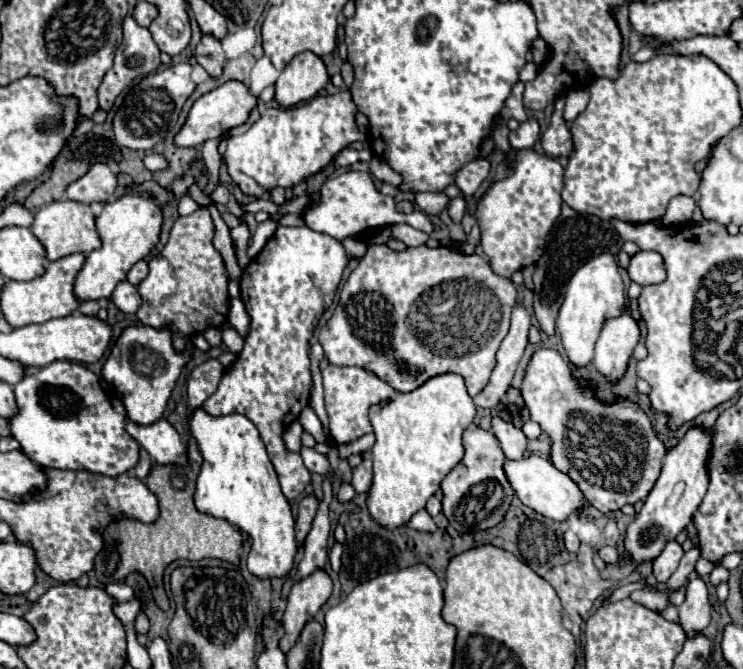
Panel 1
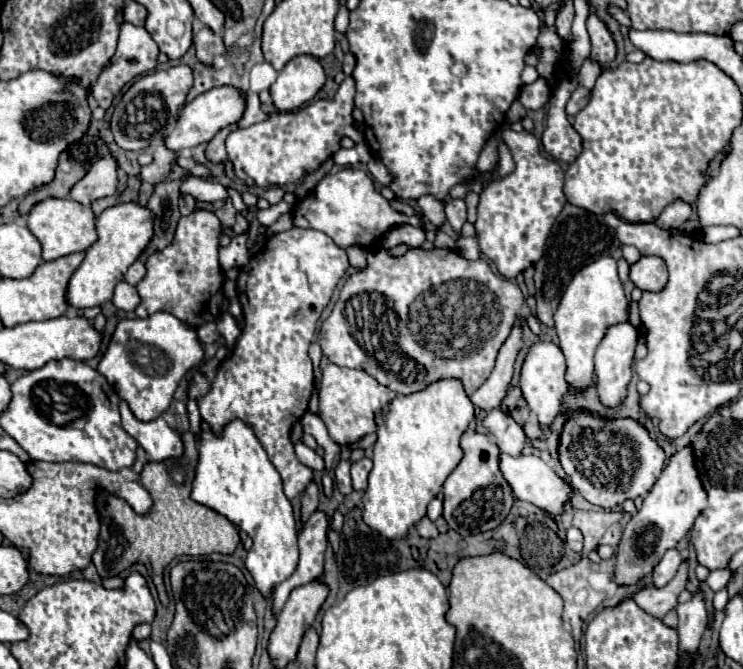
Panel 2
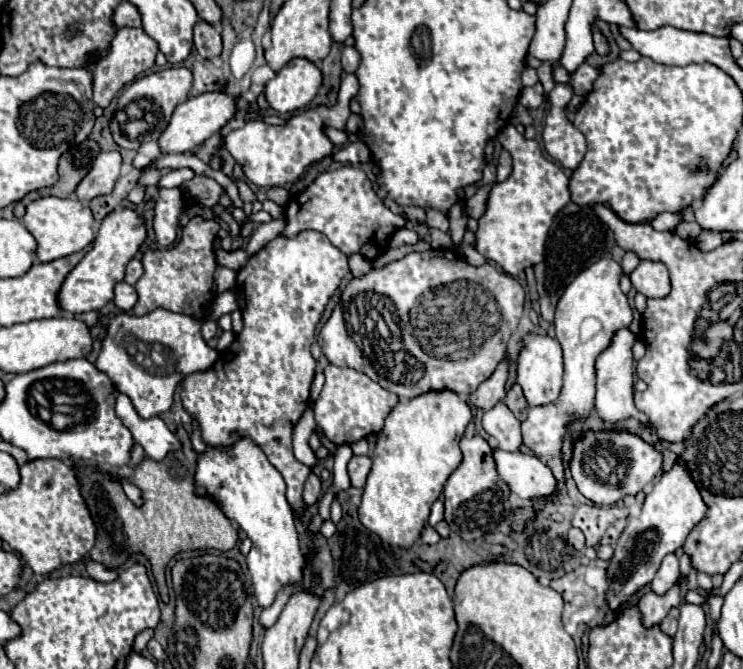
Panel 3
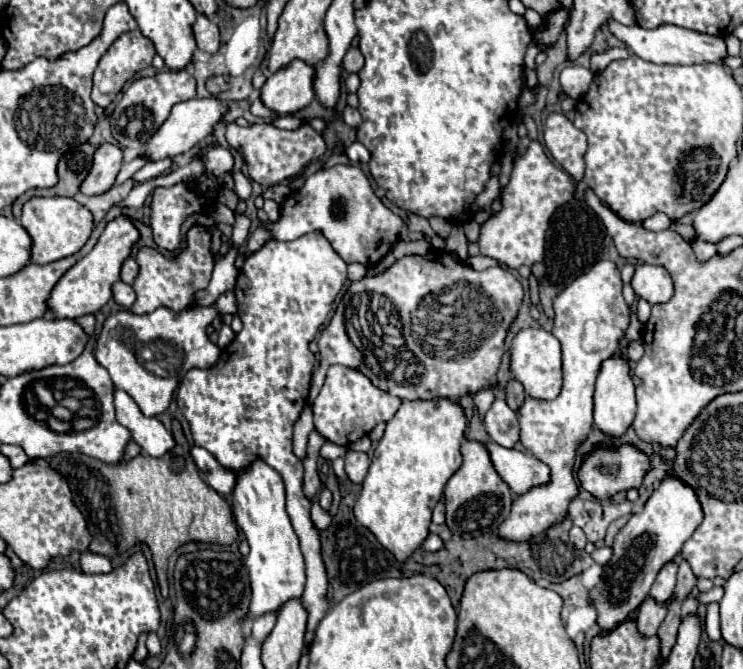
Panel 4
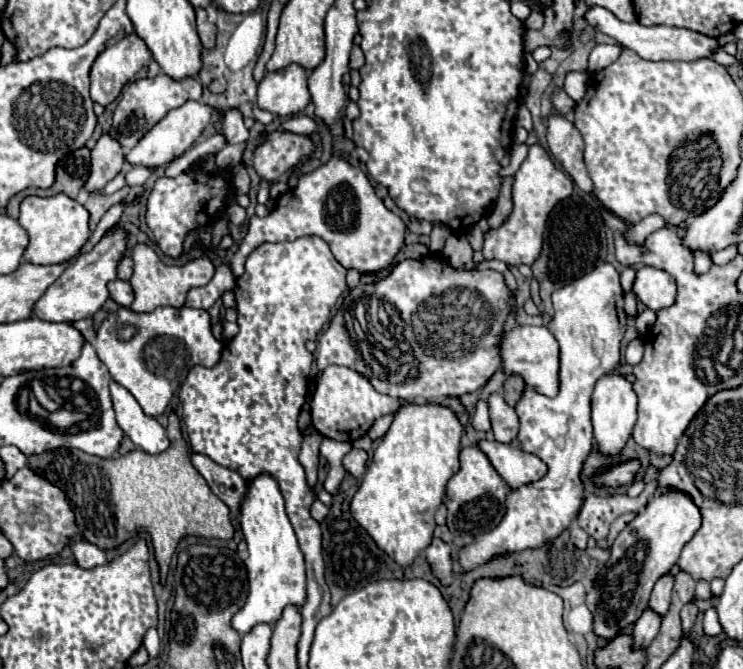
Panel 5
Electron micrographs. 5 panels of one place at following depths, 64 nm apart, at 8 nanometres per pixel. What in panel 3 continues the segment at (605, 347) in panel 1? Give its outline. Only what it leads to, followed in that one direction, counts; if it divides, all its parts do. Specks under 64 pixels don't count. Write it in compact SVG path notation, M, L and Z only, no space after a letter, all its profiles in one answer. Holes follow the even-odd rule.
M624 328L618 330L612 338L610 348L606 348L600 358L596 360L596 414L608 424L618 424L630 416L636 416L638 410L634 406L634 358L632 358L632 344L636 336Z

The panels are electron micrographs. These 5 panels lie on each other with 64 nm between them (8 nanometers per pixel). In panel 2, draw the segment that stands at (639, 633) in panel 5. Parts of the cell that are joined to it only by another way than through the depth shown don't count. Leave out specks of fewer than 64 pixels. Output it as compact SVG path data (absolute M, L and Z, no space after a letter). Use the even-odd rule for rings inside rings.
M684 562L672 582L664 588L644 588L634 596L634 602L654 618L664 618L678 604L678 594L688 582L688 562Z

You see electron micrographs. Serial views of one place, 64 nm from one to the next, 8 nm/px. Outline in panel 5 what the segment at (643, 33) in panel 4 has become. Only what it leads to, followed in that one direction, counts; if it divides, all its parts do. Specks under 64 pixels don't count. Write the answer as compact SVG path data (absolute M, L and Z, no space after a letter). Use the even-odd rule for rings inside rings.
M590 6L584 14L584 20L594 30L604 32L606 36L614 38L620 46L630 48L640 58L652 60L652 62L658 62L658 60L686 60L686 62L690 62L690 60L698 60L698 58L708 58L712 54L712 50L718 48L714 38L704 36L700 32L692 32L686 28L672 28L672 26L644 26L638 20L622 22L612 12L608 12L606 8L600 8L600 6Z

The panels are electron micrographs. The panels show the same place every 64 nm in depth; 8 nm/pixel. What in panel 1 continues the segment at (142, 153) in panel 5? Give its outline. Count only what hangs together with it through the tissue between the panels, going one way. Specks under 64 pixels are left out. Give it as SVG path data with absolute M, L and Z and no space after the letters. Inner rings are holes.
M230 80L218 88L214 88L212 92L200 96L190 112L188 112L188 118L184 122L184 126L180 128L180 132L174 136L174 144L176 146L184 146L184 148L192 148L192 146L200 146L204 144L206 140L210 138L218 138L222 132L234 128L234 126L240 126L248 120L248 114L250 110L258 104L258 98L250 94L248 86L244 86L242 82L236 82L236 80Z

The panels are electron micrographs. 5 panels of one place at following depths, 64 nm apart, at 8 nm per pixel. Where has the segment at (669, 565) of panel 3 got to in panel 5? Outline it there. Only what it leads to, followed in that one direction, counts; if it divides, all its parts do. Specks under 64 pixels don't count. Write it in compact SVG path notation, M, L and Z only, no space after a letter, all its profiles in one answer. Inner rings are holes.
M666 574L666 576L662 576L662 578L656 582L656 586L654 586L654 590L652 590L648 608L650 608L652 612L656 612L658 616L664 616L664 614L668 612L668 608L670 608L672 586L674 586L674 578L672 578L672 574Z

